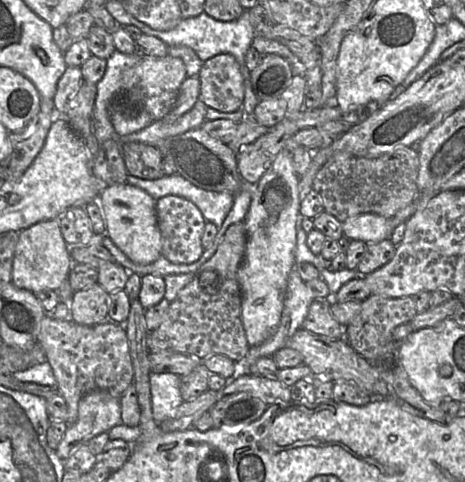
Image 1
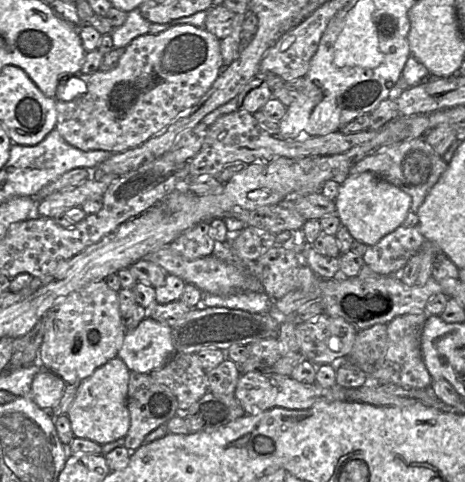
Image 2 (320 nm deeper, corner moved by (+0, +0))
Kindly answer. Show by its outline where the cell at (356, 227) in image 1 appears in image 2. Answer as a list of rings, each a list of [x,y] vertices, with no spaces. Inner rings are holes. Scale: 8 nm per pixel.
[[[372,172],[349,175],[339,187],[335,200],[336,214],[355,240],[376,244],[385,235],[401,226],[411,206],[411,196]]]

